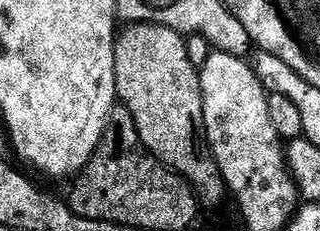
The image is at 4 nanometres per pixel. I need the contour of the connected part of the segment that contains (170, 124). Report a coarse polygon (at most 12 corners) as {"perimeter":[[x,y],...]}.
{"perimeter":[[128,24],[115,92],[143,145],[213,208],[226,185],[199,153],[187,37]]}

